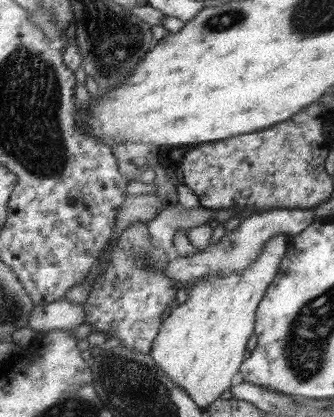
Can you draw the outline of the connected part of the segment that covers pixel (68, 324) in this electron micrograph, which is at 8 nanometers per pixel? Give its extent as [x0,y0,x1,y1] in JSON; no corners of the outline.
[30,298,84,332]

